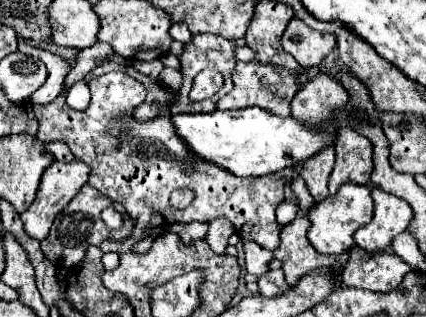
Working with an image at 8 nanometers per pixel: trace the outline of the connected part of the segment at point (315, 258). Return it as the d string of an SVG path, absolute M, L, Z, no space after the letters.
M299 214L291 224L287 224L281 230L281 244L273 252L273 256L283 262L285 280L289 286L295 286L305 274L317 268L329 268L333 270L335 278L341 278L343 268L339 260L335 256L319 254L307 240L307 230L309 220L303 214Z

